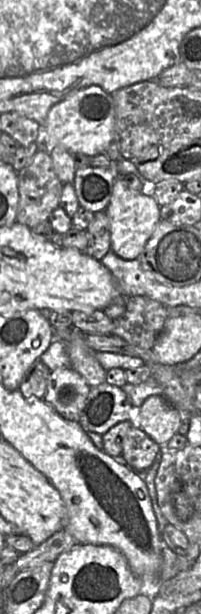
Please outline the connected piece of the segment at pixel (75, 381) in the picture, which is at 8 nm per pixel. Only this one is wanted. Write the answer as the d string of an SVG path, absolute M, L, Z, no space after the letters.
M71 367L50 372L43 400L62 418L79 422L90 387Z

